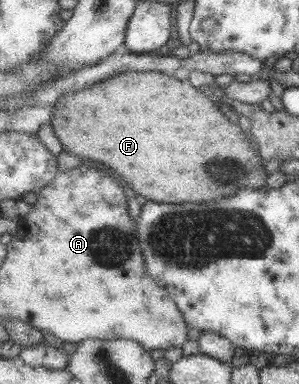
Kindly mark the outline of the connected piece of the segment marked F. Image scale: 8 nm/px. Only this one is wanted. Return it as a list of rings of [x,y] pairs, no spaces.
[[[127,70],[127,72],[119,72],[119,74],[113,74],[109,76],[109,80],[100,80],[91,84],[91,86],[85,86],[77,92],[69,94],[61,94],[57,100],[55,100],[53,107],[51,107],[51,129],[53,129],[53,135],[59,139],[61,143],[61,150],[75,156],[79,154],[79,158],[89,158],[89,160],[97,160],[97,162],[103,162],[105,166],[109,166],[111,170],[117,172],[125,182],[129,182],[129,186],[141,194],[143,198],[147,200],[153,200],[153,202],[211,202],[211,200],[219,200],[219,198],[227,198],[231,194],[235,194],[237,190],[241,189],[261,189],[264,188],[265,173],[264,163],[259,159],[257,152],[249,146],[245,133],[241,131],[241,128],[237,123],[231,123],[225,117],[222,111],[220,111],[218,104],[212,102],[203,93],[200,88],[194,87],[188,80],[178,80],[174,78],[171,73],[162,73],[159,71],[153,72],[141,72],[135,70]]]

